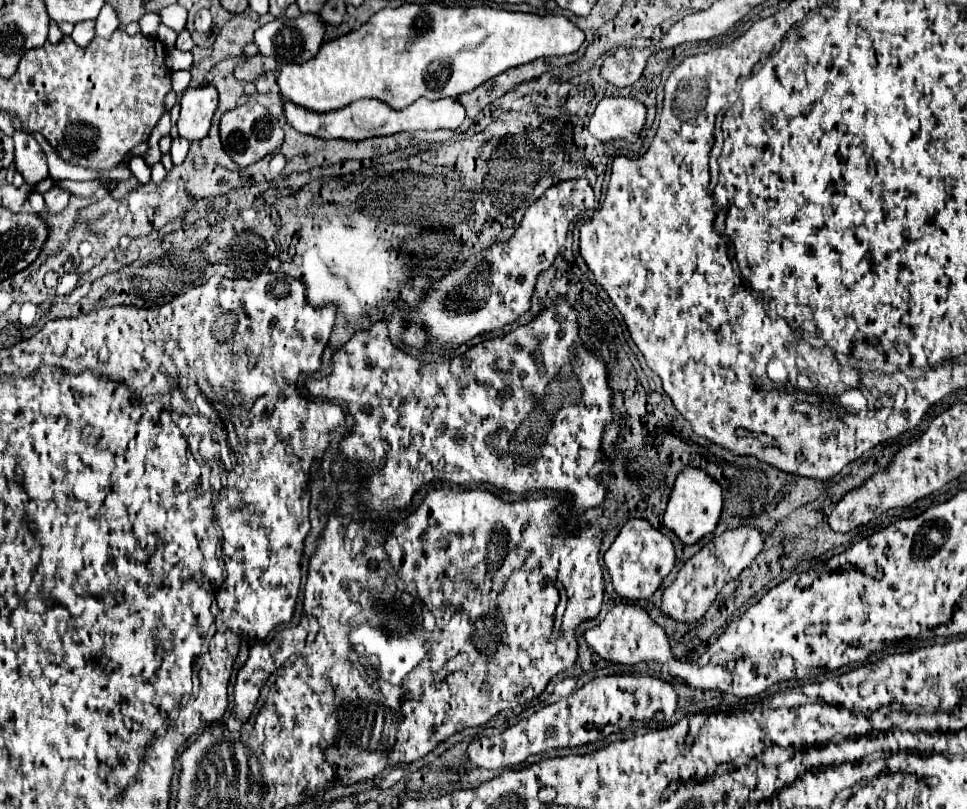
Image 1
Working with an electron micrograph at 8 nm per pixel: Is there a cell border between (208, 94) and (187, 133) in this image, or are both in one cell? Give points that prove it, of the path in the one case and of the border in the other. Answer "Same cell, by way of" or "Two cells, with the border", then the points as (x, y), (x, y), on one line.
Same cell, by way of (193, 102)

